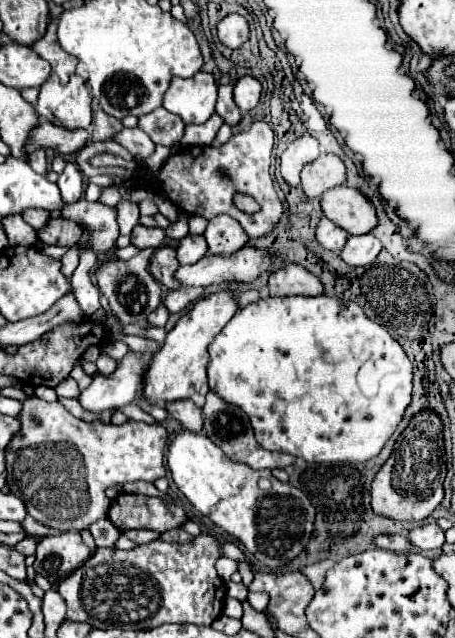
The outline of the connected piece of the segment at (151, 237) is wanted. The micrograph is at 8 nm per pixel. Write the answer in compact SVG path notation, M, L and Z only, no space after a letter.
M137 225L131 233L131 243L137 249L147 249L147 247L159 247L165 239L165 231L163 229L149 229L143 225Z

